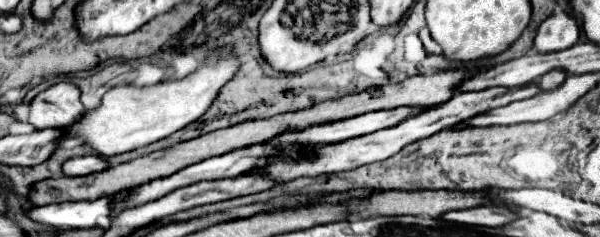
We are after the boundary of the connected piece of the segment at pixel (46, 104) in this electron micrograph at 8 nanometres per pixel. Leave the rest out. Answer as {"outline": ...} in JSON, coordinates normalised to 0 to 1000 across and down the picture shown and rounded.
{"outline":[[[98,346],[75,371],[52,422],[48,523],[62,549],[122,523],[142,473],[132,397],[135,380],[122,346]]]}

